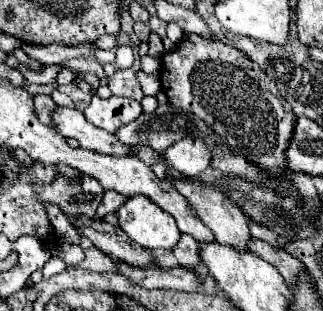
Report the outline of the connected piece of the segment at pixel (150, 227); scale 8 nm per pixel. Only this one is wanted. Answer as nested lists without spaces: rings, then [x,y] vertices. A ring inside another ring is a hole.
[[[146,196],[128,198],[116,214],[120,228],[128,234],[128,238],[148,250],[172,250],[180,240],[180,230],[176,228],[174,218]]]

